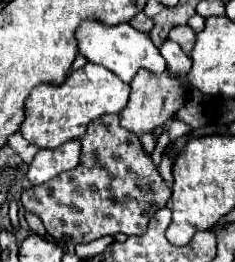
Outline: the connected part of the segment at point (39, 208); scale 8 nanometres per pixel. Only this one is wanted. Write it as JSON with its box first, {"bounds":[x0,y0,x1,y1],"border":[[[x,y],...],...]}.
{"bounds":[22,115,172,243],"border":[[[102,115],[102,119],[94,119],[90,123],[86,135],[80,139],[82,143],[82,157],[76,169],[62,173],[54,177],[48,183],[30,187],[22,191],[22,203],[28,211],[36,213],[48,231],[50,237],[54,237],[60,243],[90,243],[94,239],[100,239],[104,235],[116,235],[116,233],[126,233],[126,235],[142,235],[148,227],[150,217],[166,207],[172,191],[166,185],[166,181],[160,177],[152,157],[144,151],[140,137],[134,135],[132,131],[126,131],[120,125],[118,115]]]}

